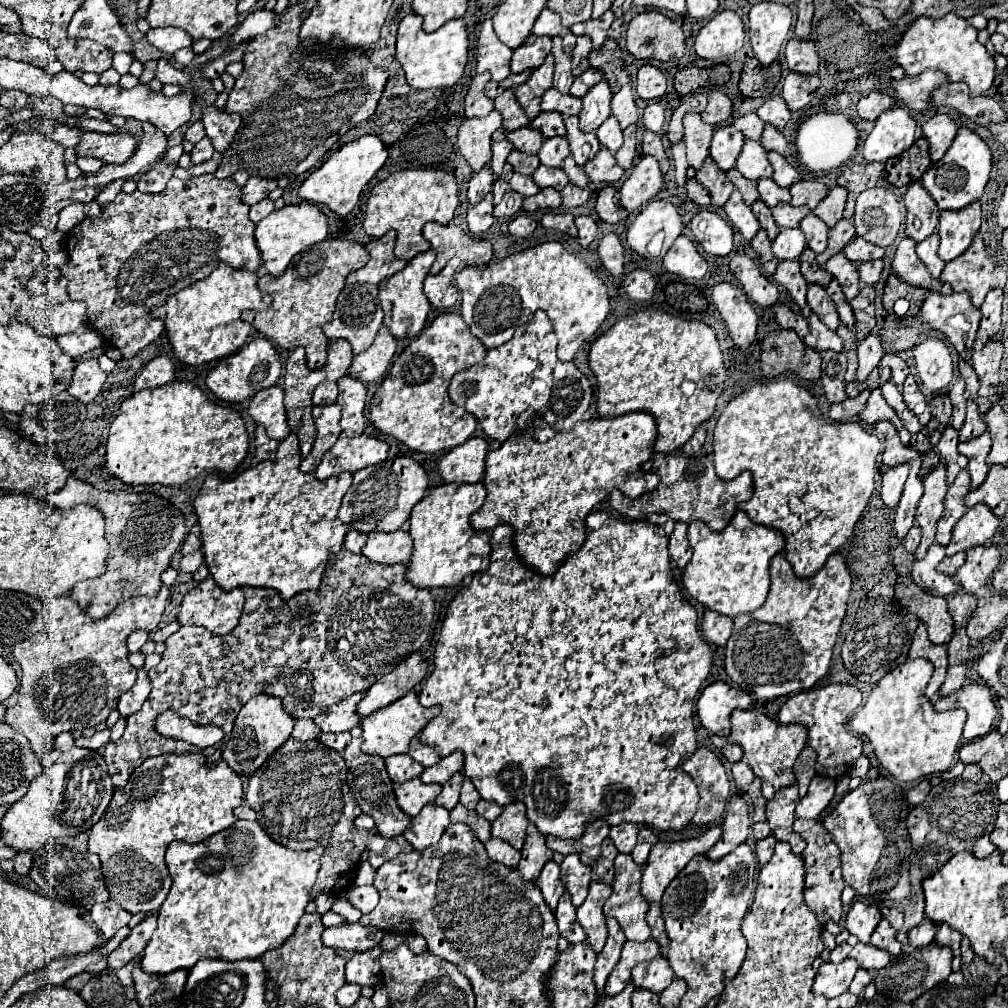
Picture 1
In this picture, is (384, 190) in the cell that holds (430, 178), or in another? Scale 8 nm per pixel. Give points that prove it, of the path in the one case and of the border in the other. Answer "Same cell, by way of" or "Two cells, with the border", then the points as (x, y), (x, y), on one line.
Same cell, by way of (407, 200)

